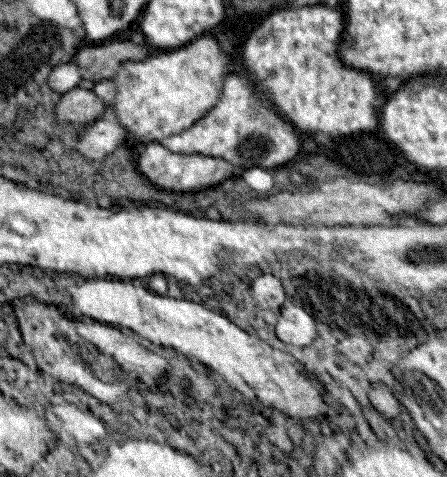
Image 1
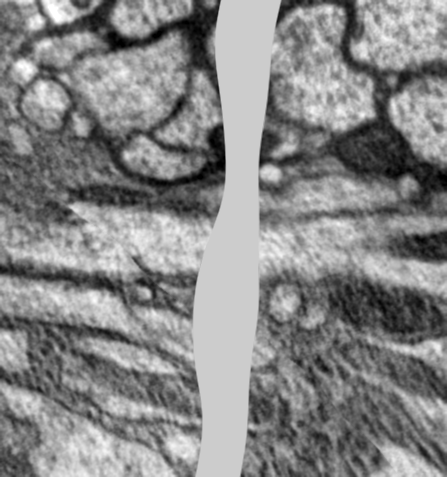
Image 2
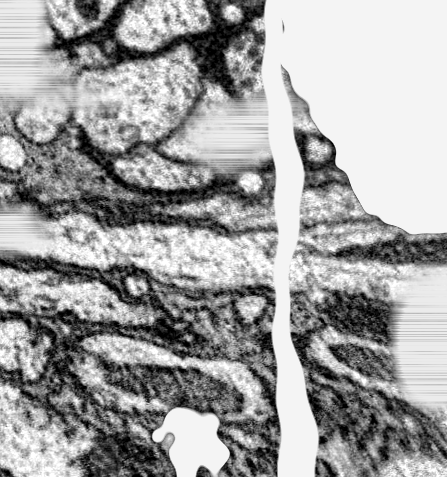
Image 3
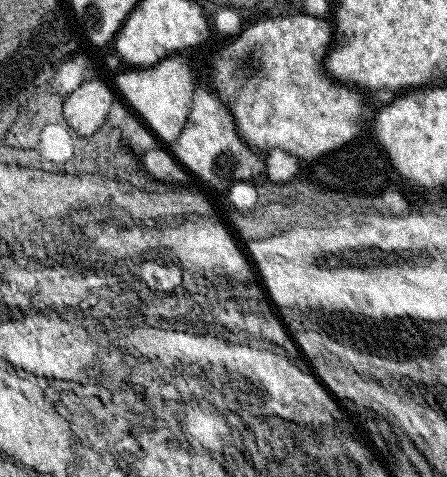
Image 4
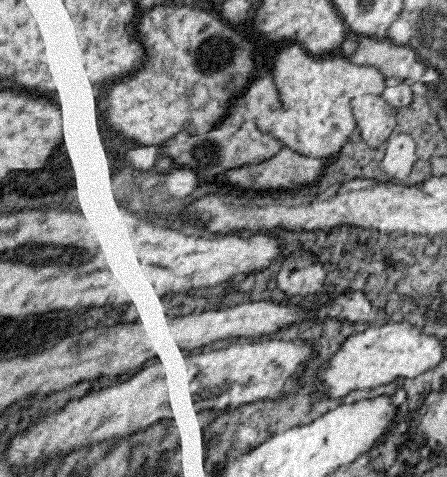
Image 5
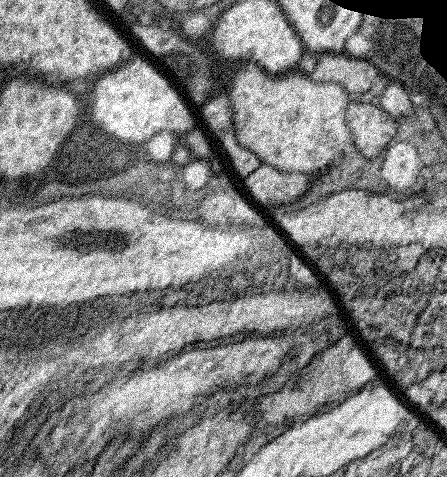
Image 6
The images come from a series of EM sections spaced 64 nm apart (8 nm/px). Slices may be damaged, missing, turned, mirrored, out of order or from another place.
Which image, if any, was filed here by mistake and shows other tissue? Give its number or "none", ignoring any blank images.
none

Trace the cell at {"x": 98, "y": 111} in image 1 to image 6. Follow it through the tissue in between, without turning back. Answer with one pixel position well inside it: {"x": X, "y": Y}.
{"x": 374, "y": 130}

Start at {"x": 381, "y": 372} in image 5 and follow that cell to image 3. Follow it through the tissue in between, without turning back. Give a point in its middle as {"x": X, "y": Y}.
{"x": 12, "y": 345}

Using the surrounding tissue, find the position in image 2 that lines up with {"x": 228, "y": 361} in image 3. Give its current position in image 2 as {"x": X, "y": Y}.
{"x": 277, "y": 374}

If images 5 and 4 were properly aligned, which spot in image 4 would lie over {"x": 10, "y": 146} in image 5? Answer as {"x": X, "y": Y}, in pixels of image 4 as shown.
{"x": 430, "y": 148}

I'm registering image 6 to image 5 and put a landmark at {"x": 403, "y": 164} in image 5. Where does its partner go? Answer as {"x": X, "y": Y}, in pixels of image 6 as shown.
{"x": 404, "y": 171}

